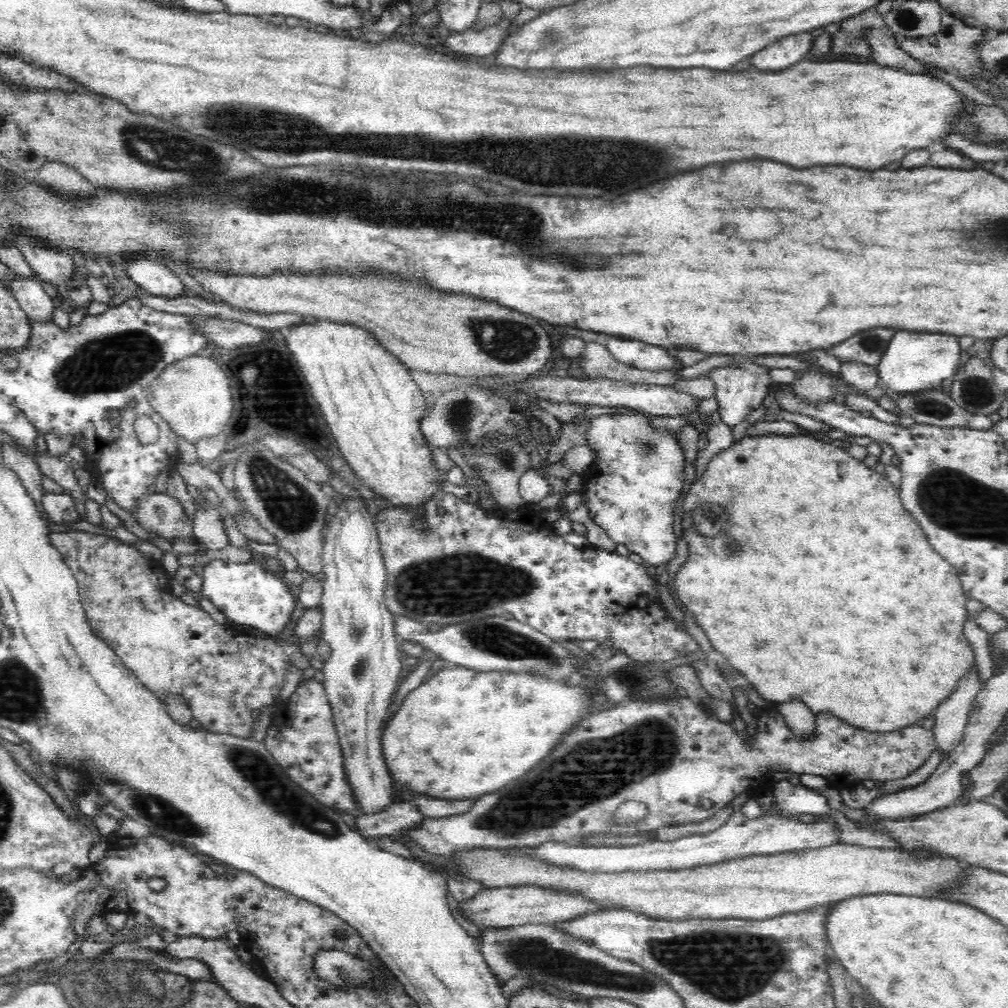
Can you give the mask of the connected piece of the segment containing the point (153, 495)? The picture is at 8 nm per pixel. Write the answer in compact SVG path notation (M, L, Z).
M148 492L134 498L134 506L127 510L149 534L172 540L189 540L196 544L194 521L178 499L164 493Z

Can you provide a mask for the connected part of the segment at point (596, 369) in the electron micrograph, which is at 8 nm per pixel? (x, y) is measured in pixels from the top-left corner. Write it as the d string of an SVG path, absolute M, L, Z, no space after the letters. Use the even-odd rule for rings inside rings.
M588 343L582 354L581 368L590 379L606 377L612 380L652 385L674 385L681 380L683 366L668 366L648 370L620 362L605 345Z

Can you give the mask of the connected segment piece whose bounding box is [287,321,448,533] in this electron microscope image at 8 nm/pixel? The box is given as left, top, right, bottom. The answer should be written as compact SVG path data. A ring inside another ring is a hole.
M317 321L315 325L302 325L289 333L287 348L301 366L311 393L322 410L337 448L354 472L354 476L376 494L377 502L387 502L396 509L406 509L412 517L412 527L418 527L420 533L429 533L425 519L425 504L430 503L442 492L440 484L448 482L448 474L438 468L432 458L429 441L422 434L421 420L428 414L424 393L406 365L392 353L382 349L362 329L344 324Z

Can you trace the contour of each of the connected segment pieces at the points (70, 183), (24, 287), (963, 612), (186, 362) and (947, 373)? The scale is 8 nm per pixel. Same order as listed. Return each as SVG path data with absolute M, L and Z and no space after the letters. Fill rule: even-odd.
M48 160L38 168L36 179L54 188L60 188L60 192L66 194L90 194L93 184L77 168Z
M21 277L13 286L15 299L28 315L32 323L54 324L54 308L52 299L46 295L40 281L32 281Z
M763 432L755 436L749 434L740 438L730 448L714 454L706 462L706 470L694 479L683 502L681 536L688 543L688 558L676 572L676 577L669 582L669 587L676 592L680 604L684 604L685 612L694 618L698 628L706 634L714 652L720 652L722 658L726 658L727 666L750 681L752 688L764 700L776 703L800 700L805 702L813 713L829 710L838 718L860 728L890 732L928 717L938 704L948 698L948 694L964 672L968 672L970 664L974 661L974 651L962 634L964 622L968 619L966 607L968 598L962 590L957 571L928 544L929 540L924 532L905 509L899 491L886 479L885 474L881 475L866 467L864 463L848 455L846 450L810 436ZM720 504L734 514L736 534L726 534L732 522L728 512Z
M204 354L185 356L168 364L149 384L148 400L175 434L192 442L218 434L229 423L233 413L229 376L217 357Z
M907 330L895 331L893 337L882 352L878 364L874 366L880 383L894 392L914 392L920 389L942 388L959 368L960 346L957 335L945 335L944 333L918 332Z

